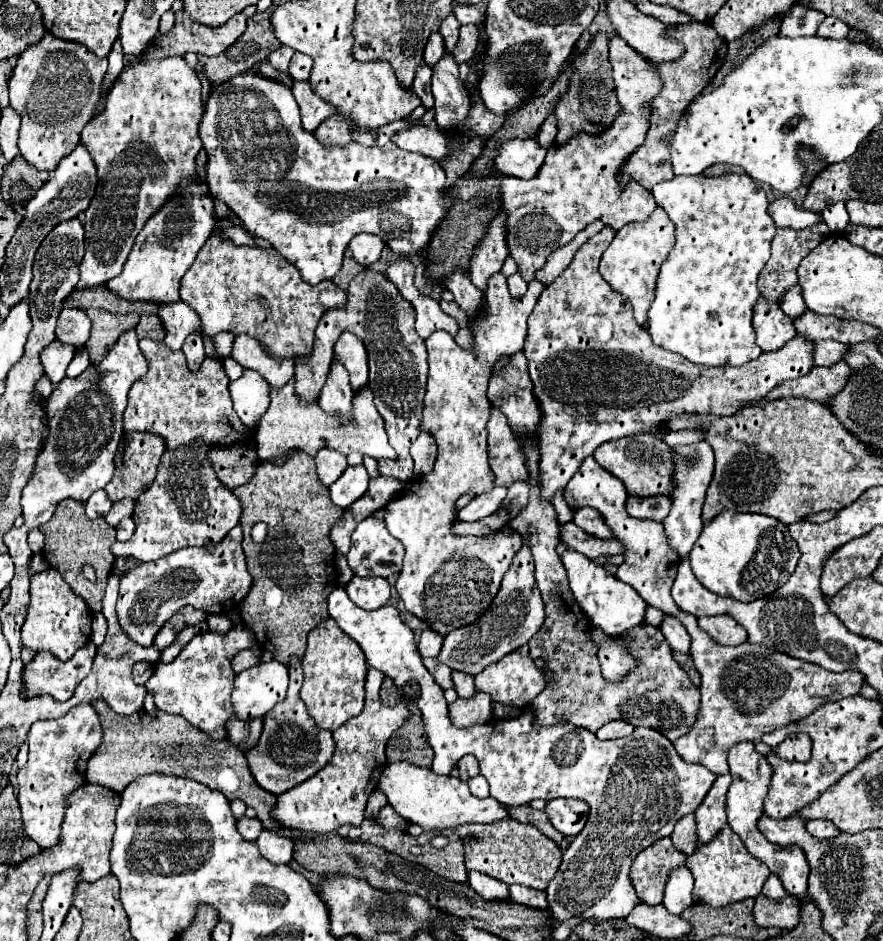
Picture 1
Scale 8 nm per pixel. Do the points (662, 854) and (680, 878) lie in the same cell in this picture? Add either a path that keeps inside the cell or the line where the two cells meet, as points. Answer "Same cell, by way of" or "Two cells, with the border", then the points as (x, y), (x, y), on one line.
Two cells, with the border (663, 904), (666, 884), (669, 880), (670, 872), (673, 872), (674, 868), (686, 866)

